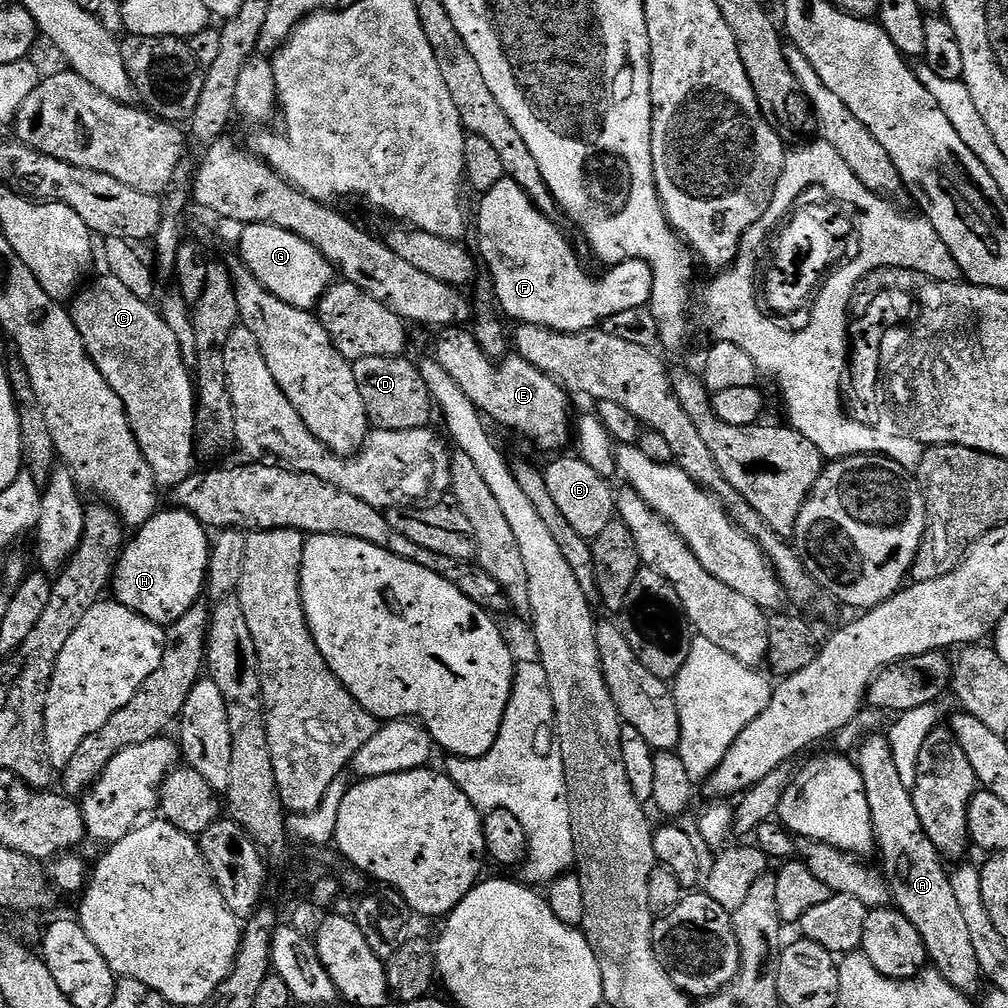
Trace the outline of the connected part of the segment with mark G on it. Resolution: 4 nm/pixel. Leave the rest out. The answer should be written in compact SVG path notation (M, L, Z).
M245 224L238 245L239 259L264 289L295 308L315 309L326 290L334 283L332 263L310 242L306 242L290 230L282 230L269 224Z

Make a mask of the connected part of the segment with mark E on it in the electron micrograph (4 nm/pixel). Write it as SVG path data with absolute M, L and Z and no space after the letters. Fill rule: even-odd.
M448 326L441 332L444 333L436 340L440 363L489 421L497 420L521 432L542 451L552 452L548 454L559 453L573 443L574 416L572 420L570 396L554 377L547 376L518 354L509 354L499 362L491 360L467 327Z

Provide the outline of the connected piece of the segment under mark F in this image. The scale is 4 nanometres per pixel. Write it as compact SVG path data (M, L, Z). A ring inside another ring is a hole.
M505 178L479 200L479 255L482 260L484 255L488 263L486 272L496 287L496 302L509 321L537 324L555 332L587 332L611 316L651 305L654 274L646 262L620 260L601 280L591 276L580 265L571 242L552 221L553 217L541 212L516 180Z

